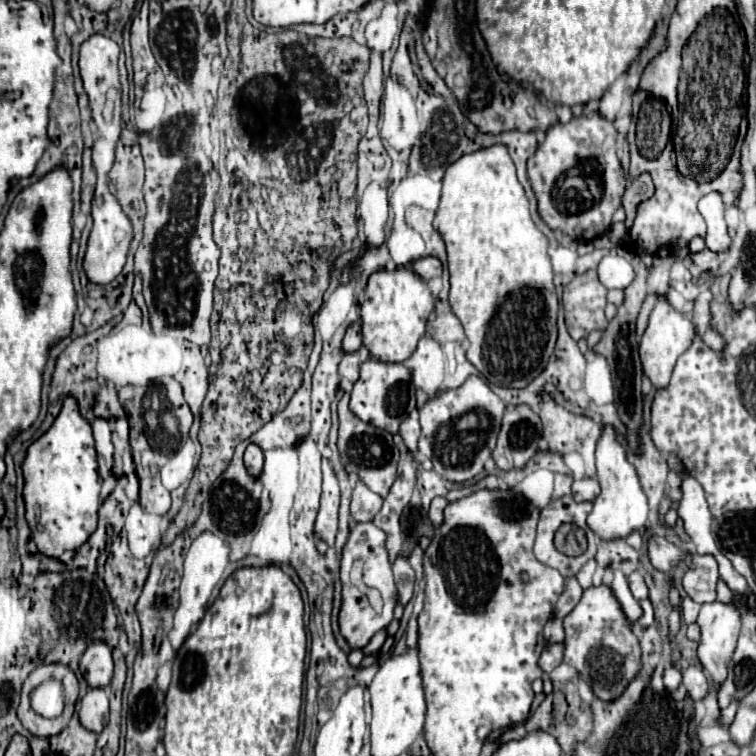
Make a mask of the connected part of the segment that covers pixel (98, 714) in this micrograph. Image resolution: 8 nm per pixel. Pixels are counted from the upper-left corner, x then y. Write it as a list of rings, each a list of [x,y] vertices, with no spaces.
[[[94,687],[80,701],[80,721],[86,729],[100,733],[108,719],[108,695],[106,689]]]

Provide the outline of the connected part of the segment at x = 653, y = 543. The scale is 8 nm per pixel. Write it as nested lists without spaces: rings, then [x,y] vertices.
[[[650,535],[648,539],[648,557],[654,569],[668,573],[670,567],[676,567],[678,561],[682,559],[682,549],[670,543],[666,537],[660,535]]]

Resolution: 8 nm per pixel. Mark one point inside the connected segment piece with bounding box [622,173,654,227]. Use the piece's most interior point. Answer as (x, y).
(639, 189)

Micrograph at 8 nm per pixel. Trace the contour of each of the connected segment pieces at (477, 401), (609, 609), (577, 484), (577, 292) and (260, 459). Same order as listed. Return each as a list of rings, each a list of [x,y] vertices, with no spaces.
[[[472,375],[458,389],[438,393],[420,407],[422,437],[418,439],[418,451],[434,463],[438,475],[456,483],[470,481],[484,469],[484,461],[494,451],[504,411],[506,405],[490,389],[488,381]]]
[[[608,585],[588,587],[580,603],[564,617],[564,663],[584,675],[602,701],[618,697],[640,669],[640,645],[632,623]]]
[[[584,477],[572,483],[572,497],[576,501],[594,501],[598,497],[600,483],[592,477]]]
[[[596,271],[582,273],[574,277],[564,287],[564,317],[568,333],[578,341],[594,329],[604,329],[608,319],[604,315],[606,307],[606,287],[598,281]]]
[[[250,443],[250,445],[246,447],[244,465],[246,465],[246,469],[248,469],[250,475],[254,475],[254,477],[260,475],[262,465],[264,465],[264,453],[262,453],[262,449],[260,449],[256,443]]]

